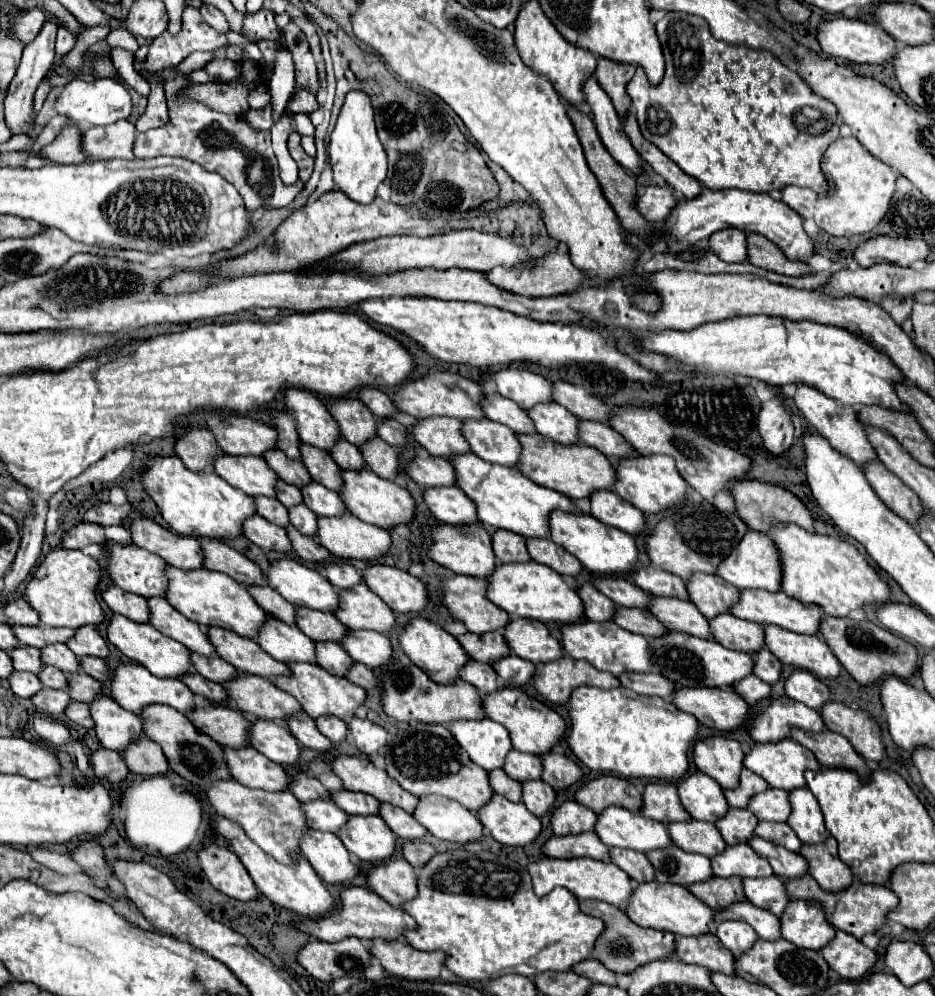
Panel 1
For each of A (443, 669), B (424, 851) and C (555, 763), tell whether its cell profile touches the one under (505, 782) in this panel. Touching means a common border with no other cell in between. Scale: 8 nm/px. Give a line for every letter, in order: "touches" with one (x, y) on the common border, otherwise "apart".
A: apart
B: apart
C: apart

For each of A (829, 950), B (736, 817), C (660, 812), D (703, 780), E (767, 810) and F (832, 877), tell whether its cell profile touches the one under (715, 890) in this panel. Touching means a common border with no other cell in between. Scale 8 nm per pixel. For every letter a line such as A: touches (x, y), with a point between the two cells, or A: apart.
A: apart
B: apart
C: apart
D: apart
E: apart
F: apart

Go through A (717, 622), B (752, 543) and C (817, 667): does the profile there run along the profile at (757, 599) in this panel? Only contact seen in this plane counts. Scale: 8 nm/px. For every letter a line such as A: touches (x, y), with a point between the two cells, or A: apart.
A: touches (745, 619)
B: touches (761, 589)
C: touches (789, 630)

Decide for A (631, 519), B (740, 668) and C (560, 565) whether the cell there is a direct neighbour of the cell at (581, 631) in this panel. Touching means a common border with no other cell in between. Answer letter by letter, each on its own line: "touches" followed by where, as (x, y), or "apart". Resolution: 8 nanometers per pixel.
A: apart
B: touches (649, 654)
C: apart

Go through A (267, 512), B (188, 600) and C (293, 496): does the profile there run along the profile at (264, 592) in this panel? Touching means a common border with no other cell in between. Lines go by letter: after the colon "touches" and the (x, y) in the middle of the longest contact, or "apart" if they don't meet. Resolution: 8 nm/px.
A: apart
B: touches (255, 601)
C: apart

